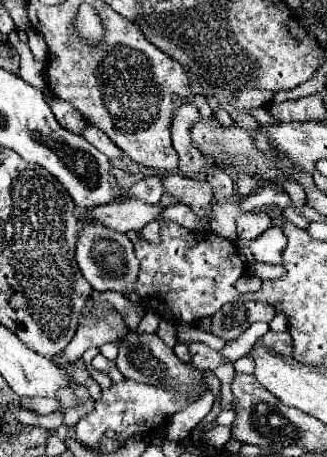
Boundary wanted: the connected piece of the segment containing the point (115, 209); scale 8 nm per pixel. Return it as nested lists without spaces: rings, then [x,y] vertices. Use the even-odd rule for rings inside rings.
[[[127,199],[123,203],[109,203],[107,207],[95,207],[79,215],[79,223],[97,221],[105,227],[111,227],[117,233],[141,231],[149,221],[161,215],[161,205],[149,205],[139,199]]]

